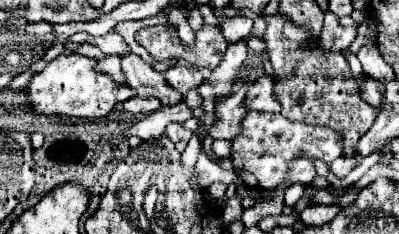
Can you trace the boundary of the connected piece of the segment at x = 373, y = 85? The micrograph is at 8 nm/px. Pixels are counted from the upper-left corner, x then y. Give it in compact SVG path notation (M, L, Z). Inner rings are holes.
M363 72L363 84L361 84L361 88L359 88L359 94L361 94L361 98L367 102L367 104L371 104L373 108L381 108L383 106L383 82L381 80L375 80L375 78L371 78L369 74L365 74Z

